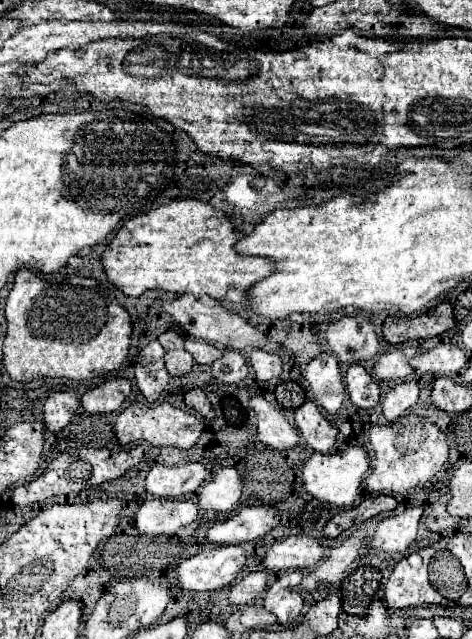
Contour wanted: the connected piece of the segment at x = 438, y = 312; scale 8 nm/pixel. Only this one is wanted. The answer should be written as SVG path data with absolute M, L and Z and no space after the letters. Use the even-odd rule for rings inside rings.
M440 302L436 308L416 318L386 318L382 332L390 344L404 344L408 340L432 338L444 334L456 324L450 302Z

